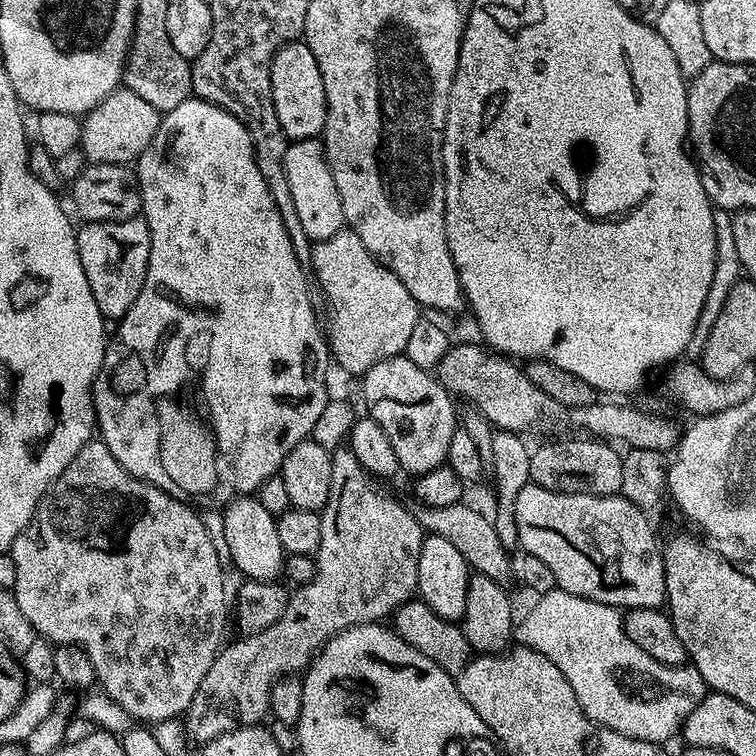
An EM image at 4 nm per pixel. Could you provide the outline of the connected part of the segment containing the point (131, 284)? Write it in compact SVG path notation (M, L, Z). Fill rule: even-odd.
M132 216L128 220L93 220L85 223L76 234L78 258L82 258L82 270L86 270L86 282L90 282L90 290L94 294L94 302L98 302L98 310L112 322L121 318L134 306L138 294L142 290L142 282L146 282L146 270L150 262L150 230L148 223L140 216Z

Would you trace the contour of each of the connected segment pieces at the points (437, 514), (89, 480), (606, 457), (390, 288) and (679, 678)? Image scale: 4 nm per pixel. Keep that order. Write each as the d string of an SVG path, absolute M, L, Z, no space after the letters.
M461 502L452 506L438 506L437 508L430 505L423 505L417 507L417 509L415 509L414 515L425 533L441 536L442 538L446 538L446 542L451 542L458 550L458 554L462 554L462 558L473 573L490 578L495 584L501 586L507 585L507 580L511 581L513 579L509 551L504 547L502 540L498 538L498 530L495 523L489 517L487 520L478 509L471 508L468 502Z
M93 438L88 441L78 454L74 454L74 462L62 470L58 482L40 500L40 505L34 510L30 522L14 538L10 554L14 558L15 581L12 591L18 598L18 607L26 618L30 618L30 626L37 637L43 638L53 645L76 644L94 662L96 684L99 691L109 696L118 706L122 706L127 715L136 722L155 726L163 720L174 720L183 717L188 711L190 702L202 686L202 678L206 678L206 670L216 660L222 645L225 643L224 627L230 624L230 596L224 593L225 565L220 564L218 553L213 549L213 543L206 534L201 513L193 505L176 500L170 494L158 490L158 486L147 484L145 480L134 478L120 465L118 458L110 454L104 441Z
M595 438L580 439L584 440L556 440L541 448L533 447L528 456L531 483L562 494L617 495L622 486L623 455L616 453L611 443Z
M342 227L338 234L330 234L330 238L313 243L310 272L314 280L316 275L316 280L328 299L328 308L332 311L332 325L326 328L326 339L330 345L331 359L340 363L342 371L353 372L356 378L363 377L364 373L378 366L378 362L401 355L407 349L410 333L422 319L422 309L410 290L398 282L398 278L385 264L379 264L372 257L362 238L358 238L358 234L354 234L351 228Z
M557 587L543 593L537 600L540 601L521 620L519 617L515 621L515 643L550 658L550 662L562 670L562 678L566 678L566 682L570 682L570 690L574 690L574 698L578 698L582 710L594 723L635 740L658 745L668 742L664 740L683 729L685 718L706 695L704 679L696 668L663 664L650 658L650 654L626 638L621 613L610 604L575 596Z

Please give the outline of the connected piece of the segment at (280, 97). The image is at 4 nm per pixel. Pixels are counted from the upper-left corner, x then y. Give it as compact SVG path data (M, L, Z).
M293 42L276 51L272 58L270 70L274 110L278 114L278 122L282 122L282 130L289 141L311 140L319 137L326 122L326 90L322 86L322 74L318 70L318 62L314 62L314 54L310 54L307 44Z

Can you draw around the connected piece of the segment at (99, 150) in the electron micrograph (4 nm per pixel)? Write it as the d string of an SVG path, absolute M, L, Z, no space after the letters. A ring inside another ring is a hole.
M119 87L98 106L88 111L82 120L82 138L79 149L88 164L127 164L139 160L146 146L152 144L154 134L160 125L161 112L146 102L134 90Z

